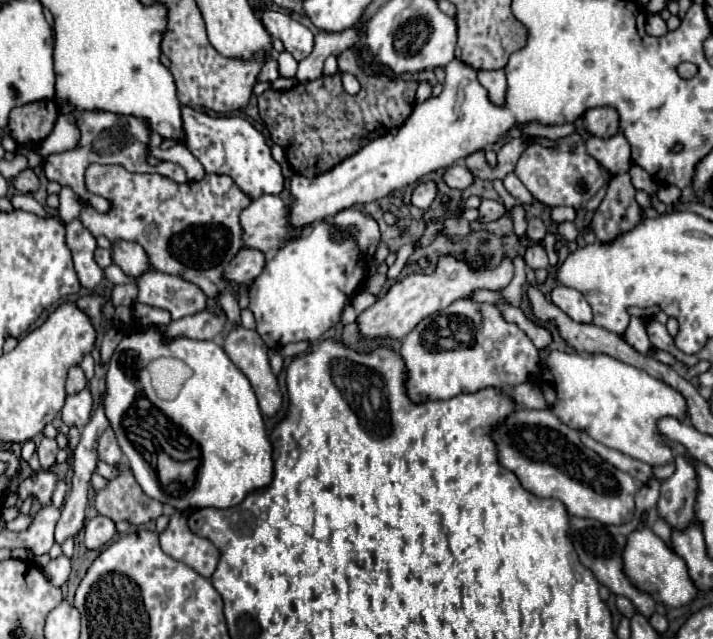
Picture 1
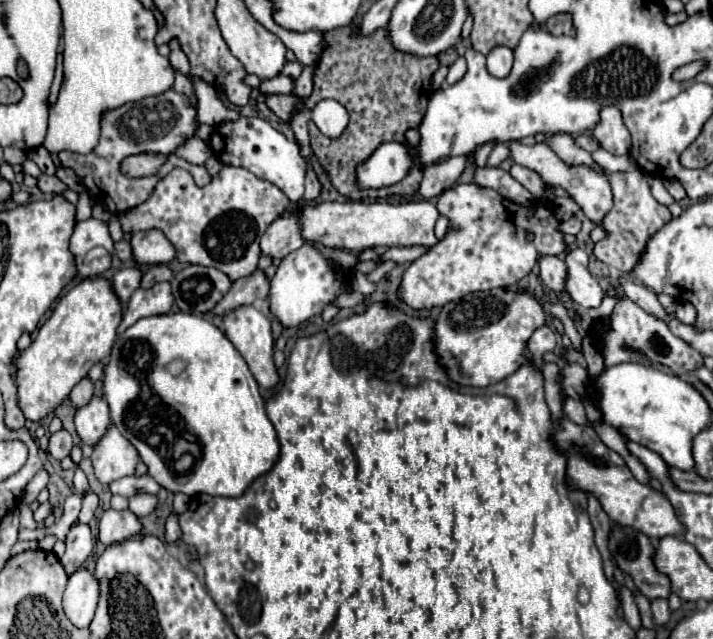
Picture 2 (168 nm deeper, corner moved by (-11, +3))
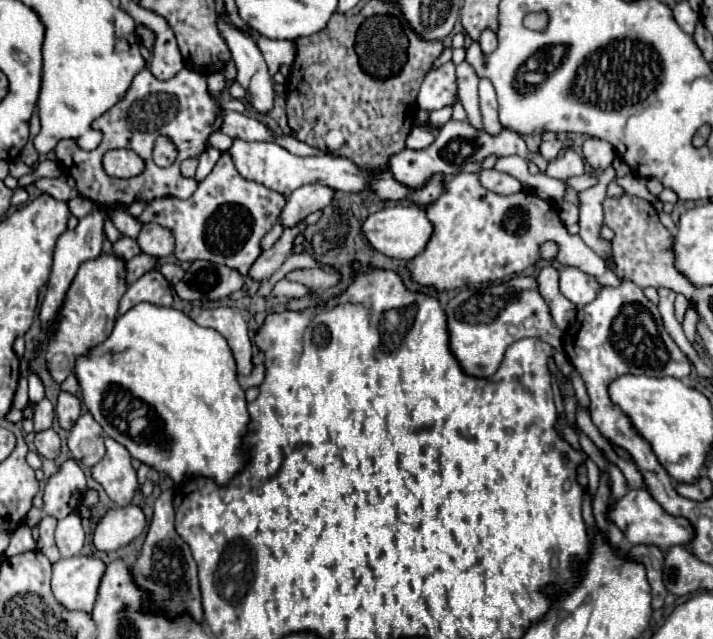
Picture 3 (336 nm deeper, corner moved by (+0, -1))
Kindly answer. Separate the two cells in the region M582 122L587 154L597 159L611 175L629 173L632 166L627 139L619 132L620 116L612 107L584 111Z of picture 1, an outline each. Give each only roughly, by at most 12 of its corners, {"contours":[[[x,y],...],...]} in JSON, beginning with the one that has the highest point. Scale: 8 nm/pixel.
{"contours":[[[612,107],[586,110],[585,134],[611,138],[619,132],[620,116]],[[584,138],[587,154],[611,175],[629,173],[627,139]]]}

